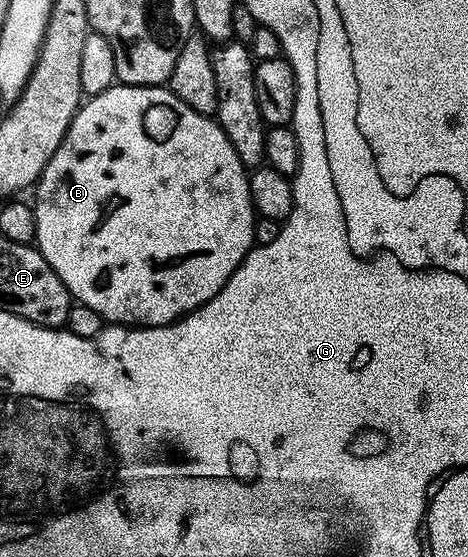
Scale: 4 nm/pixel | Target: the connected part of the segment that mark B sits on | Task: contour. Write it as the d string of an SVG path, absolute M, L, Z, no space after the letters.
M114 85L103 93L86 98L77 108L77 116L71 121L69 132L63 137L59 149L55 149L55 157L47 161L47 169L43 169L35 184L37 203L32 204L37 226L35 246L43 253L47 265L51 265L55 273L59 273L63 285L67 285L74 300L95 309L95 313L104 317L106 324L131 328L165 327L169 323L176 323L195 308L214 302L221 294L223 285L227 285L231 273L235 273L237 266L253 250L253 234L257 231L258 220L255 218L249 192L249 177L250 172L243 165L243 161L239 161L239 153L235 153L235 145L227 141L227 133L223 133L216 118L195 113L195 109L187 105L187 101L179 101L179 97L175 97L175 93L165 85Z

